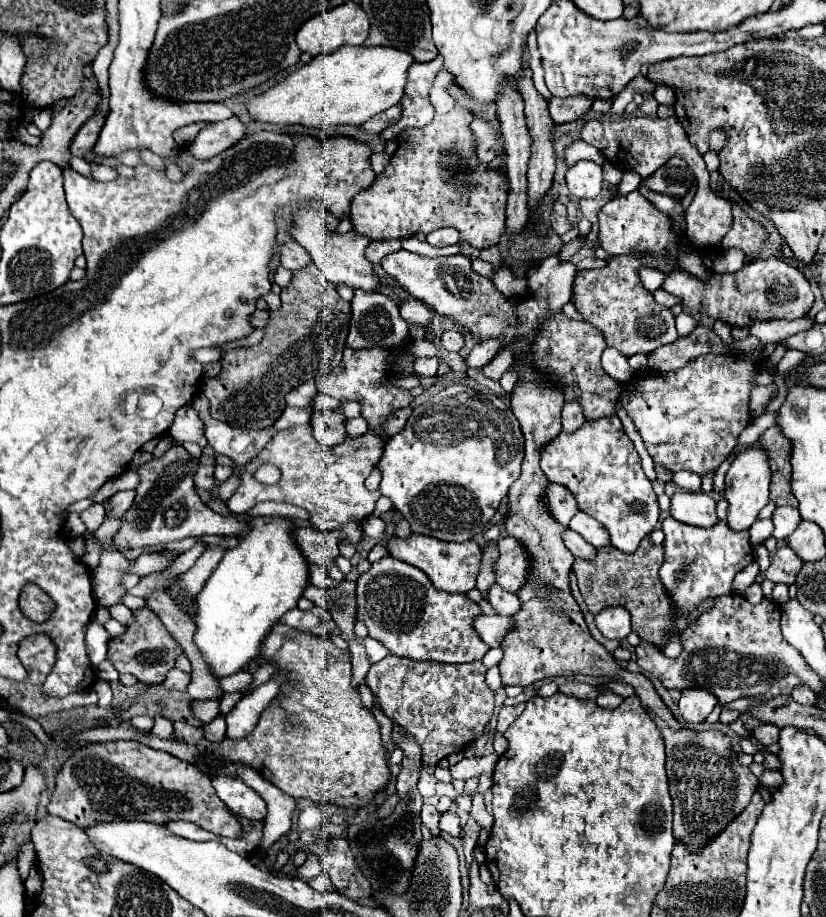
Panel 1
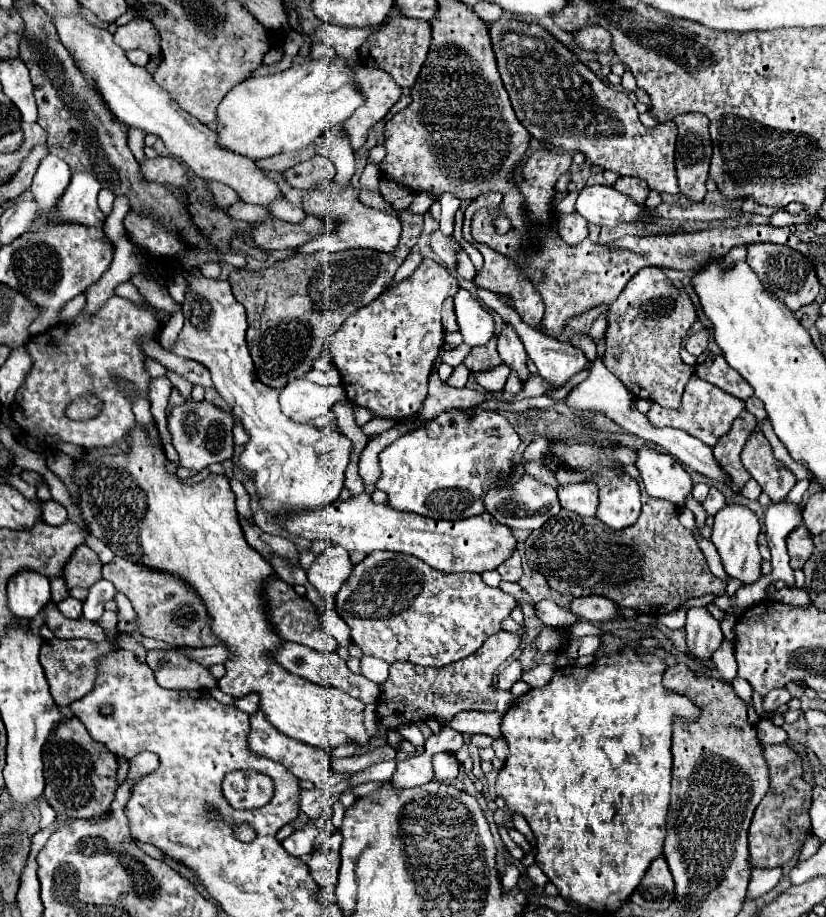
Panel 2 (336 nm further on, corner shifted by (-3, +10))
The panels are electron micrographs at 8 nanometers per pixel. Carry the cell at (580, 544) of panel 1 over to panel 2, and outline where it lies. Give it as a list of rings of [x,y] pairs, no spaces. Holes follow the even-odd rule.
[[[524,476],[522,480],[518,480],[512,488],[500,488],[496,492],[488,494],[488,508],[486,512],[490,512],[498,522],[510,526],[510,528],[522,528],[522,530],[536,530],[540,528],[548,518],[556,516],[560,512],[560,502],[556,496],[556,488],[552,486],[544,486],[538,480],[534,480],[532,476]]]

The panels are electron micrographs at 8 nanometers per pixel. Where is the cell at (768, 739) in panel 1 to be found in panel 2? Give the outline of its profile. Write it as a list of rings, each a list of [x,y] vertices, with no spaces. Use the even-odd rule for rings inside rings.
[[[782,688],[782,690],[774,690],[772,694],[764,696],[762,706],[764,706],[766,712],[778,712],[778,710],[780,710],[780,708],[790,700],[790,698],[792,698],[792,696],[788,694],[786,688]]]

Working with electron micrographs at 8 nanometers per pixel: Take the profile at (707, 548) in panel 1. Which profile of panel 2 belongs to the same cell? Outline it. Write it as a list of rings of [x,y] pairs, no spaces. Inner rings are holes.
[[[710,488],[710,494],[708,494],[708,498],[702,502],[702,508],[706,510],[706,514],[708,516],[714,516],[720,508],[724,508],[724,504],[726,504],[726,498],[724,498],[724,494],[718,490],[718,488]]]

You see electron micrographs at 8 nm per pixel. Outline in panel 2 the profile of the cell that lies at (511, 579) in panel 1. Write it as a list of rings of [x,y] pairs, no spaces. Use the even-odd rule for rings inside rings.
[[[650,498],[642,506],[642,514],[638,522],[634,526],[628,526],[616,532],[616,530],[610,530],[606,524],[602,524],[598,518],[582,518],[582,516],[576,516],[574,512],[560,510],[560,514],[552,516],[548,524],[530,532],[530,536],[526,538],[526,544],[524,544],[526,564],[530,566],[530,570],[540,572],[548,580],[550,588],[560,594],[572,594],[574,598],[590,596],[590,594],[608,596],[610,600],[616,600],[620,606],[632,608],[638,614],[648,610],[672,612],[680,608],[682,604],[686,604],[688,600],[700,598],[706,594],[722,596],[726,592],[728,578],[722,580],[710,572],[694,540],[694,534],[678,522],[676,514],[678,510],[674,504],[668,504],[666,500]]]

